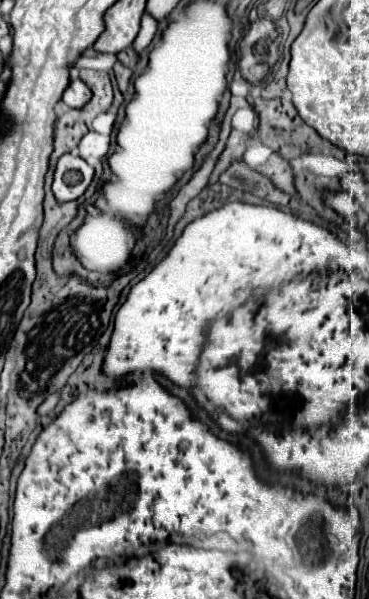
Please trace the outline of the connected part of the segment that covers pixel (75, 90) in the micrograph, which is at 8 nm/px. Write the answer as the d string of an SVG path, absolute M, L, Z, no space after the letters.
M73 78L69 88L65 90L63 94L63 102L69 106L69 108L83 108L87 102L91 100L91 90L85 86L85 82L81 82L79 78Z

